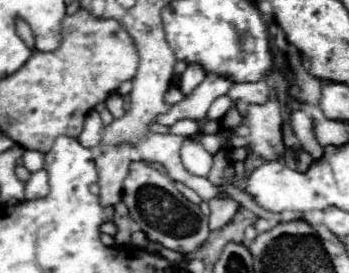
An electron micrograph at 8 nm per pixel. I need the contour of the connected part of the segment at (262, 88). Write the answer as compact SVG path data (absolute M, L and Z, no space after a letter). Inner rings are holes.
M261 79L255 83L233 83L227 95L233 101L241 101L241 103L265 103L269 97L269 91L271 91L269 81Z

